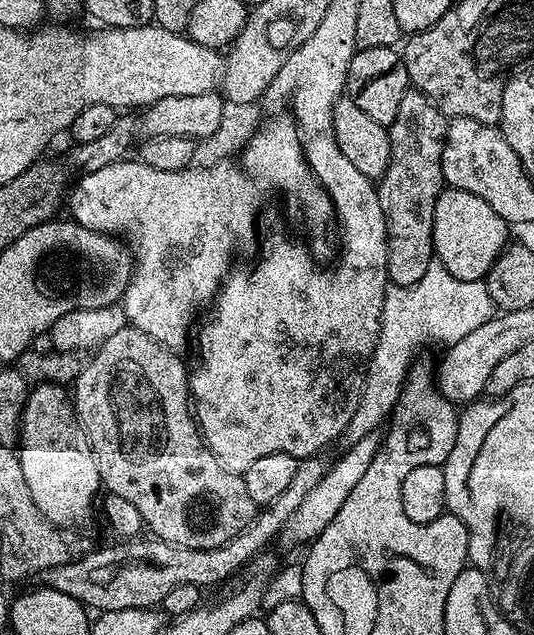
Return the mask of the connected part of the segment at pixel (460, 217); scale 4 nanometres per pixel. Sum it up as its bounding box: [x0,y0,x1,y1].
[432,188,510,282]

